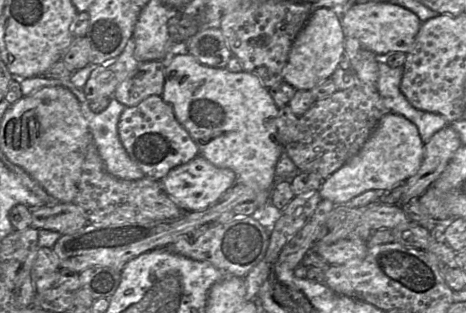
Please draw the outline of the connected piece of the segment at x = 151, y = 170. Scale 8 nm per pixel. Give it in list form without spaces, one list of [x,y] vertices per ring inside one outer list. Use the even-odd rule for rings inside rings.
[[[151,95],[135,106],[126,107],[120,116],[118,134],[130,159],[144,176],[155,180],[161,180],[171,169],[199,155],[197,144],[161,95]]]

